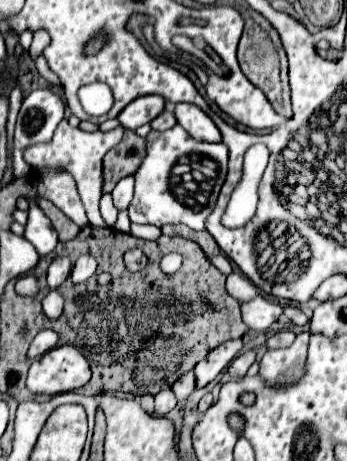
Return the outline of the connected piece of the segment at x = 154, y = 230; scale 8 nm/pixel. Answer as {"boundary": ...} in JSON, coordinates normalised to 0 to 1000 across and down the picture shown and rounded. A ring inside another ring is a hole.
{"boundary":[[[380,484],[380,501],[375,501],[386,514],[403,514],[403,518],[432,518],[432,523],[450,523],[467,505],[455,492],[438,492],[438,488],[392,488]]]}

